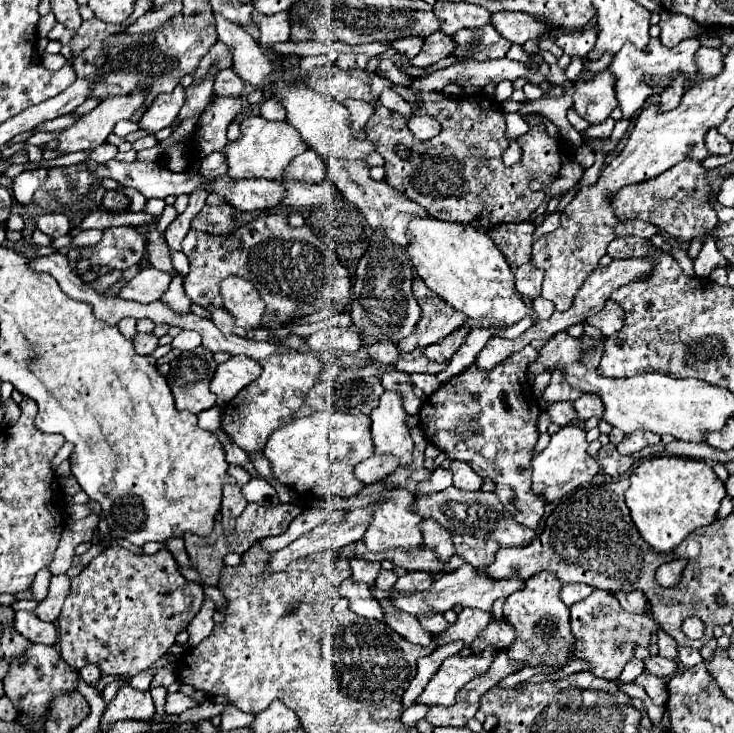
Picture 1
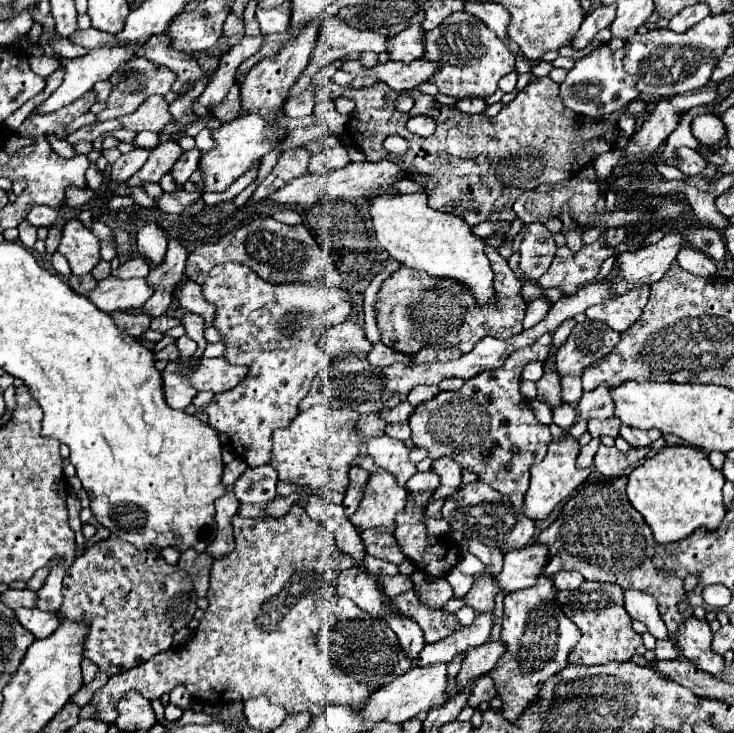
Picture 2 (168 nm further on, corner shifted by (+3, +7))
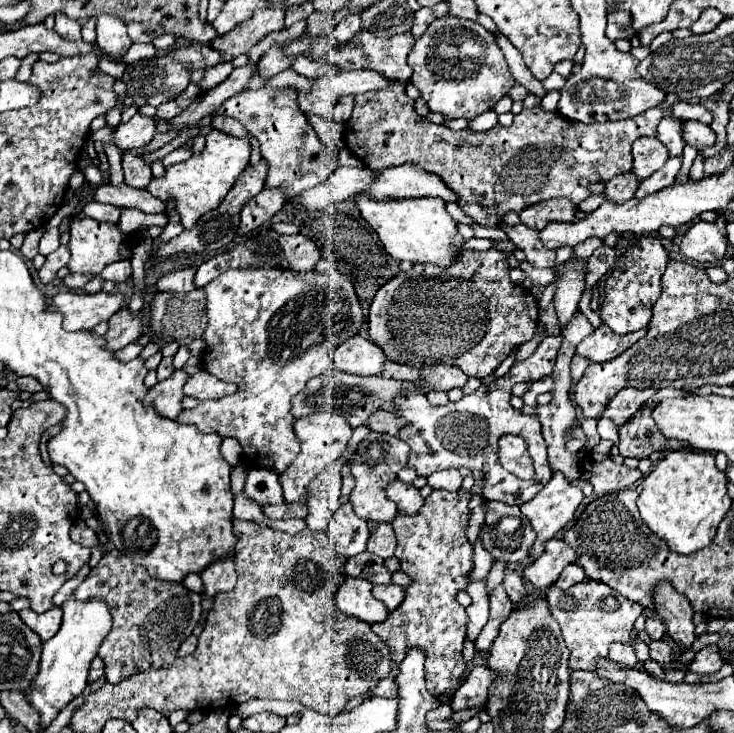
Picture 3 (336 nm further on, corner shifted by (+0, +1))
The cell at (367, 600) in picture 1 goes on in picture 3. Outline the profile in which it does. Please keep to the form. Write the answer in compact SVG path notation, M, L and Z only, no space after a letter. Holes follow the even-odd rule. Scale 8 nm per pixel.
M347 578L337 592L337 598L335 598L337 608L343 614L353 616L367 624L383 622L389 616L389 610L385 608L385 604L379 604L379 600L371 596L371 588L373 584L367 580Z

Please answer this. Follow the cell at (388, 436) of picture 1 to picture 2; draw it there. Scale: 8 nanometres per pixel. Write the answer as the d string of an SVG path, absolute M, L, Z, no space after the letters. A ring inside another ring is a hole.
M388 434L370 438L366 442L368 454L374 458L374 464L378 468L384 468L396 476L400 486L406 486L408 478L416 474L416 464L410 460L410 448Z

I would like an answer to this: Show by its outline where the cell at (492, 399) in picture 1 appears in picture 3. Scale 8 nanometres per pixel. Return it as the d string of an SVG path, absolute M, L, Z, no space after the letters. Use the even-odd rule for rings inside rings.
M545 336L539 342L539 348L527 360L515 362L505 376L493 380L491 384L481 384L475 394L469 394L459 402L449 402L447 406L431 406L427 402L427 396L417 390L399 392L393 398L393 406L397 414L405 418L405 424L399 430L397 438L411 448L407 466L413 468L417 476L429 476L437 470L449 470L449 468L467 468L471 472L483 472L483 476L487 476L487 484L483 488L485 500L501 500L505 504L517 504L517 506L531 500L551 478L551 470L547 464L547 444L543 440L539 420L533 416L523 416L509 404L511 386L517 382L535 382L545 374L549 374L555 362L557 348L559 348L559 336ZM503 434L515 434L527 440L529 454L535 466L535 474L531 480L515 480L515 476L499 468L495 452L497 452L497 440Z

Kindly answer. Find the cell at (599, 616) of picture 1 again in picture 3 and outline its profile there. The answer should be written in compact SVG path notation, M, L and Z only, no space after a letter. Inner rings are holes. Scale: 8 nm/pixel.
M585 578L583 582L561 590L557 586L545 588L545 598L551 610L551 616L559 622L561 636L571 650L569 668L571 670L591 670L595 668L595 660L607 656L607 648L611 642L633 644L631 628L643 608L619 594L617 590L609 588L599 580Z

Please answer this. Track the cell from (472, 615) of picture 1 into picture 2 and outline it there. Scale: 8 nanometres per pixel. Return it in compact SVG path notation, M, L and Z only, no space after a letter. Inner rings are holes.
M480 578L478 582L474 582L470 592L464 596L466 606L472 606L476 610L476 616L480 616L484 612L492 612L496 592L498 592L496 586L492 586L492 582L488 582L488 578Z

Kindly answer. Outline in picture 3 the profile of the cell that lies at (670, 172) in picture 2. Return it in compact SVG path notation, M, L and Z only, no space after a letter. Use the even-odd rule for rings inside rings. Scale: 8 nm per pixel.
M631 172L623 174L623 176L613 176L607 184L605 184L605 198L615 202L615 204L621 204L621 202L627 202L633 198L635 190L639 186L639 180L633 178Z

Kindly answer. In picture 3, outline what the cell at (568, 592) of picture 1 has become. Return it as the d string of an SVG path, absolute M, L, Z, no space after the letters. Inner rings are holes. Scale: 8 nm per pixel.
M571 564L571 566L567 566L567 568L561 572L561 576L559 576L559 580L555 582L555 586L557 586L557 588L561 586L563 590L567 590L567 586L573 586L573 584L581 582L583 578L585 578L583 568L577 566L577 564Z

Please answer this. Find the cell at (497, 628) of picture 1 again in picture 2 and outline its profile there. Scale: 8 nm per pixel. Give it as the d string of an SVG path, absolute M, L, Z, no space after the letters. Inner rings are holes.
M488 640L482 646L470 648L466 652L464 662L462 662L462 670L456 676L458 688L466 686L470 678L488 674L496 666L496 660L500 658L500 654L504 654L504 642L502 640L498 640L498 642L490 642Z

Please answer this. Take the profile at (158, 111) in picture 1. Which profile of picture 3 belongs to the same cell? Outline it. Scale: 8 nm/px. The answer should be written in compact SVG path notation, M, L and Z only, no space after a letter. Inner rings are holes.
M135 114L129 122L115 128L115 146L119 150L139 150L147 146L155 136L155 124L149 116Z

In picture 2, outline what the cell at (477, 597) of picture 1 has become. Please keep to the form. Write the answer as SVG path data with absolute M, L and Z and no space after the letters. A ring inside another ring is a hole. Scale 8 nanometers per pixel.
M532 544L522 550L510 550L504 556L502 570L498 574L492 574L490 566L486 566L486 574L498 584L500 590L514 592L536 584L534 580L542 574L546 560L548 560L548 550L540 544Z

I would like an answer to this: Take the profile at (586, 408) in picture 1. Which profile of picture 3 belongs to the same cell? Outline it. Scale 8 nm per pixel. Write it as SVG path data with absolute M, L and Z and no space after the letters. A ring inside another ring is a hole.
M623 388L621 392L617 392L617 396L611 400L609 408L603 412L605 418L611 418L617 426L625 424L653 394L657 392L657 388L645 388L645 390L637 390L637 388Z

